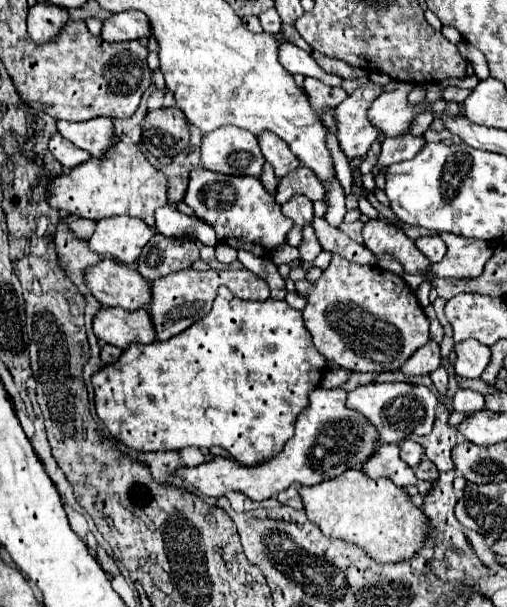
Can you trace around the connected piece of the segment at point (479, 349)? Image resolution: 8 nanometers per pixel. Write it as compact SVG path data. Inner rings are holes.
M464 341L460 345L454 345L456 351L456 375L464 379L480 379L484 369L490 363L490 349L480 345L478 341Z

